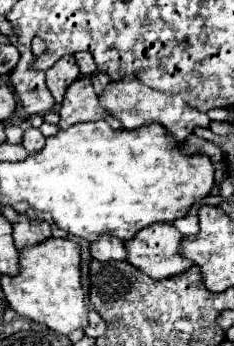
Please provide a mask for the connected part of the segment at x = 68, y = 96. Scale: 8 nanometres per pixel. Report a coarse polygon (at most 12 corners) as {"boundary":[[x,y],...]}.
{"boundary":[[89,76],[65,92],[61,130],[79,122],[105,120],[113,130],[121,122],[101,108]]}

